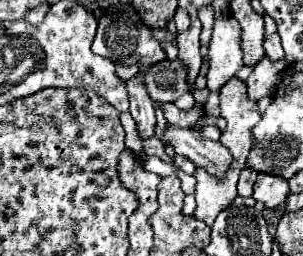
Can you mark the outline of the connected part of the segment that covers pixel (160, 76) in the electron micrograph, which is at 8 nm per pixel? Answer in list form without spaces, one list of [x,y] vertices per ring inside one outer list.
[[[164,60],[144,70],[144,86],[154,102],[174,102],[190,90],[180,60]]]

